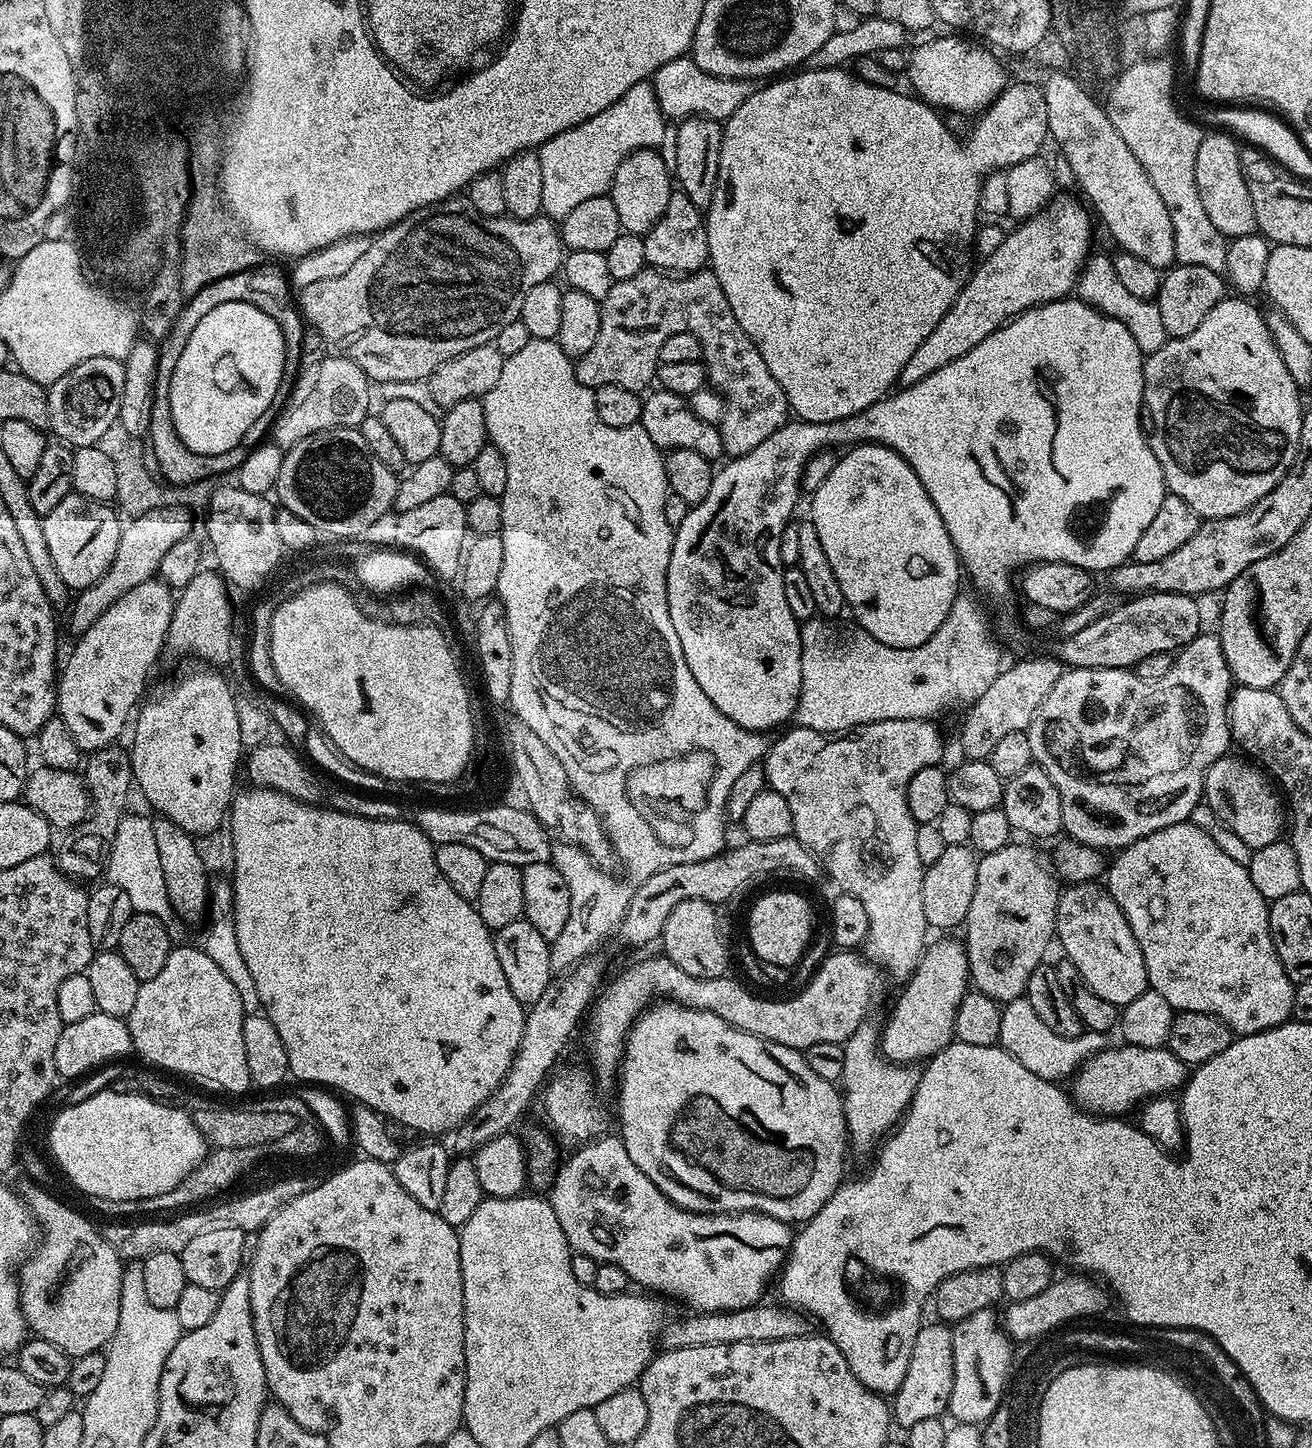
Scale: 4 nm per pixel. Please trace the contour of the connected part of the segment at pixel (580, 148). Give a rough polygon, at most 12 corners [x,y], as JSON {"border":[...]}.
{"border":[[651,83],[550,138],[541,213],[612,191],[622,158],[670,131]]}

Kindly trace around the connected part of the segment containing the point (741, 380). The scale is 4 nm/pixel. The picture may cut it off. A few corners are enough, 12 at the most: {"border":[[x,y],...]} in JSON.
{"border":[[646,266],[613,283],[593,390],[647,389],[670,334],[693,332],[735,458],[789,423],[782,386],[715,272]]}

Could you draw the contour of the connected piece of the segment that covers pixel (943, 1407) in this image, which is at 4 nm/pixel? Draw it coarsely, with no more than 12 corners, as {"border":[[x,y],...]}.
{"border":[[925,1323],[891,1397],[901,1429],[948,1412],[954,1342]]}

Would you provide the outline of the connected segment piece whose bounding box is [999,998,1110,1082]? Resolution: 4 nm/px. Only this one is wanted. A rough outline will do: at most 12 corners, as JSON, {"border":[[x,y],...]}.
{"border":[[1027,998],[1001,1007],[999,1047],[1038,1078],[1067,1081],[1103,1032],[1054,1034]]}

